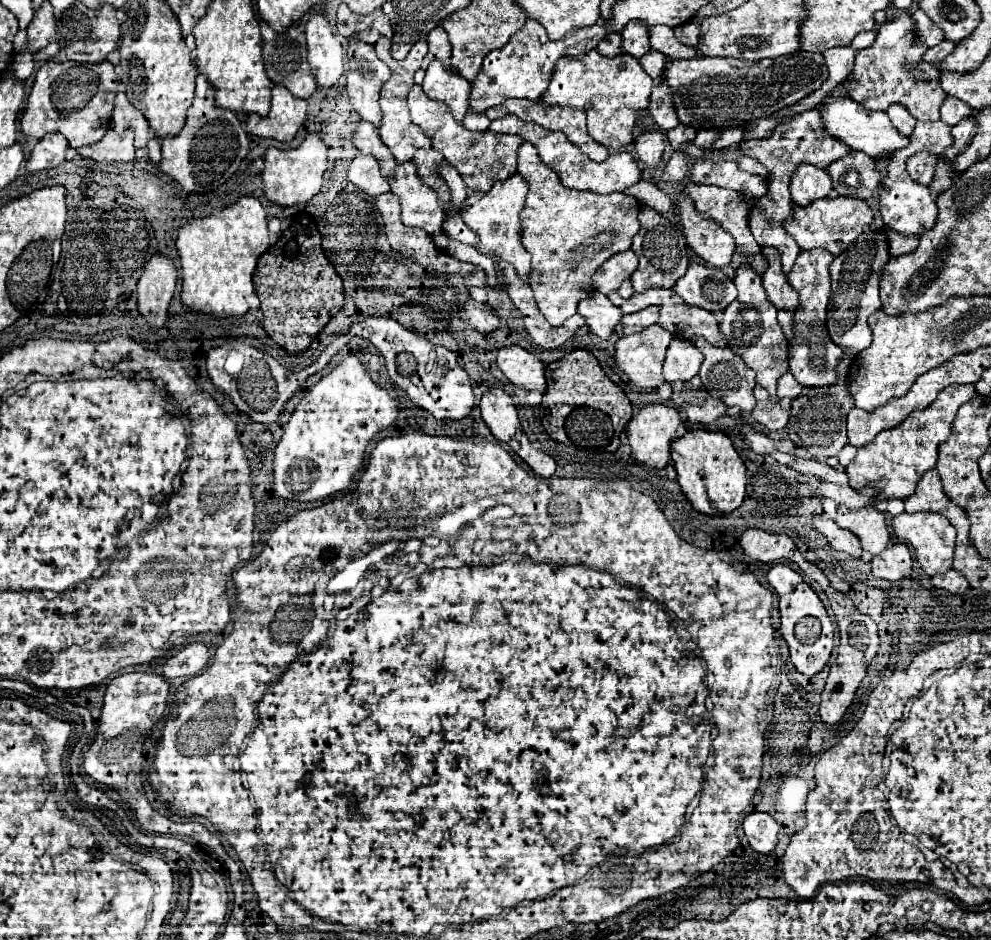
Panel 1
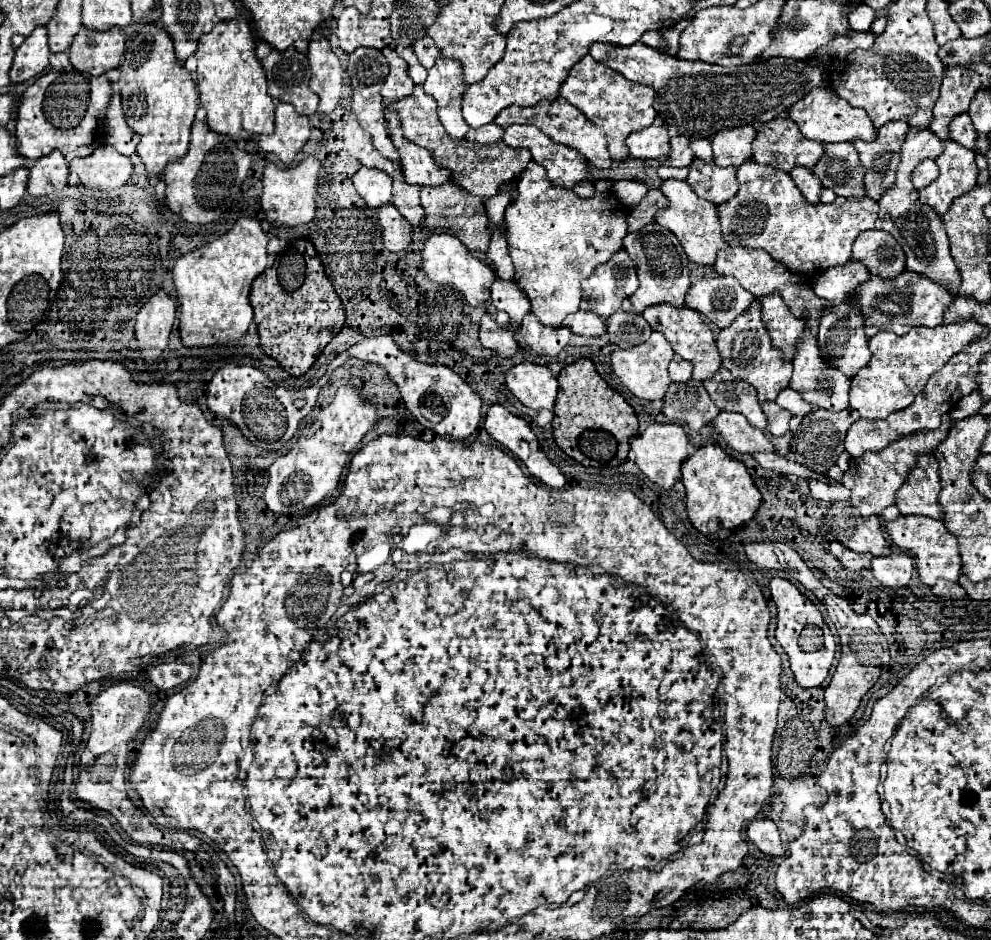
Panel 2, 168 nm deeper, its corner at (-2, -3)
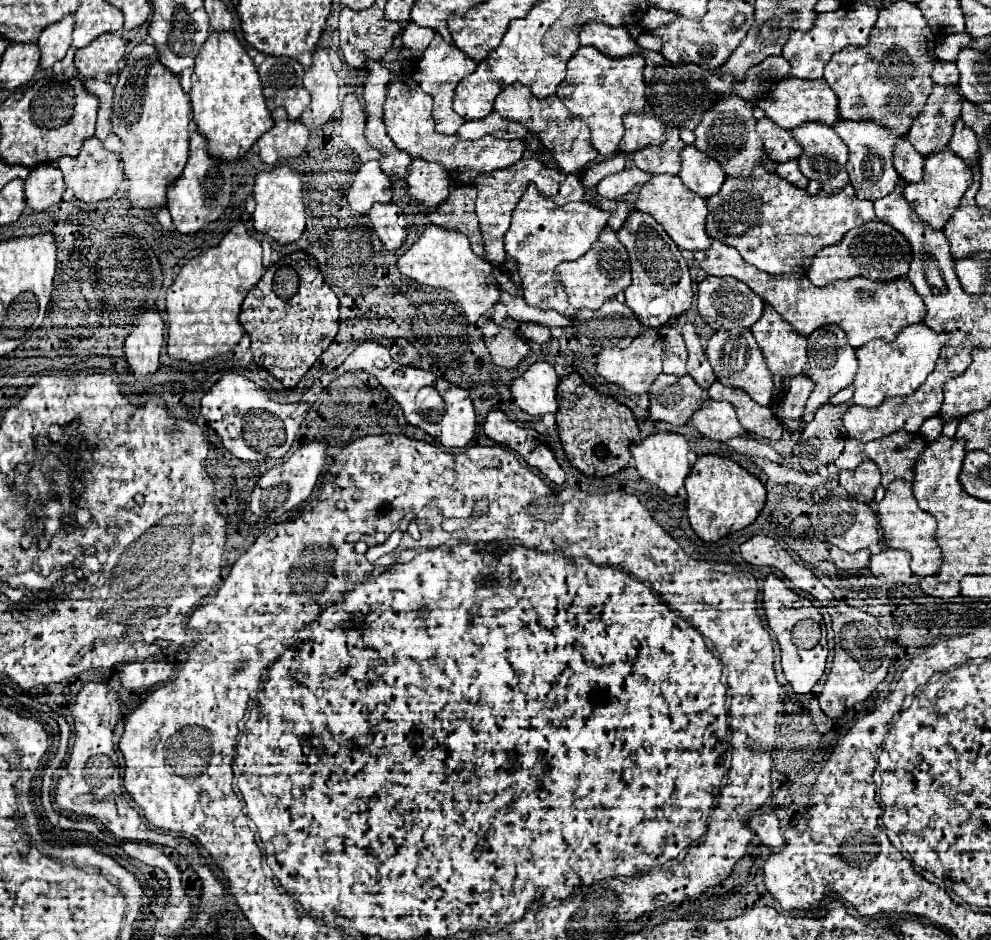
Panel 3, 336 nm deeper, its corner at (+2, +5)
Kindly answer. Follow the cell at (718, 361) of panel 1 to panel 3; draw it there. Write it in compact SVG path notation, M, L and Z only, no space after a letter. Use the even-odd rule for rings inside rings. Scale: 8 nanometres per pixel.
M715 381L707 389L707 393L713 401L729 401L737 411L741 425L749 433L757 433L759 437L765 437L765 439L781 439L781 433L783 433L781 421L773 417L773 411L769 407L757 405L743 389L729 389L727 385L721 385L719 381Z

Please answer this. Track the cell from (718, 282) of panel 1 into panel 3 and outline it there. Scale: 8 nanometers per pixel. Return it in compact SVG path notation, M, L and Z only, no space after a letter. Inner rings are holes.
M705 277L699 283L697 307L701 319L707 325L711 325L715 331L733 329L733 327L751 327L763 313L761 297L753 293L743 281L737 281L733 277Z

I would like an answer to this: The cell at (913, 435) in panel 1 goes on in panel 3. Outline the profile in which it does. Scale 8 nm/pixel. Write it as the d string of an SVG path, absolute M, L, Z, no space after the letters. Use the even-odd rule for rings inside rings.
M869 459L863 461L853 471L841 471L839 473L839 483L845 487L845 491L853 499L867 503L867 505L873 501L873 493L879 487L879 481L881 481L881 471Z

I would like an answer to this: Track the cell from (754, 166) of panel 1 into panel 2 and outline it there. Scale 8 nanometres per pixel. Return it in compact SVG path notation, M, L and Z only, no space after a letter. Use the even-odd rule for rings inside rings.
M747 161L737 169L737 181L737 195L717 207L725 243L731 247L763 249L795 275L813 277L825 269L845 265L855 237L861 231L873 229L877 221L879 205L867 197L837 197L829 205L813 205L805 201L789 173L755 161Z

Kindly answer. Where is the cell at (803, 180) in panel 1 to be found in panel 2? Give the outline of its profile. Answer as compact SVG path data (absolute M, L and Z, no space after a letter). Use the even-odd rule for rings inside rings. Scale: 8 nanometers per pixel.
M795 167L791 173L789 173L795 181L795 185L799 187L799 191L803 193L803 197L809 201L809 203L817 203L819 201L819 193L823 189L821 181L817 181L817 177L813 177L813 173L805 167Z

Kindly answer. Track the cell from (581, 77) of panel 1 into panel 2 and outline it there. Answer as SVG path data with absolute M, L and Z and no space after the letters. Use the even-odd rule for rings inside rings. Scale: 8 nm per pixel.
M585 55L571 71L565 83L561 85L559 95L567 99L573 107L577 107L589 121L599 125L607 137L607 151L613 161L625 159L629 153L625 149L625 137L633 131L653 125L653 97L655 91L649 85L633 83L625 79L621 73L593 61L593 57Z

